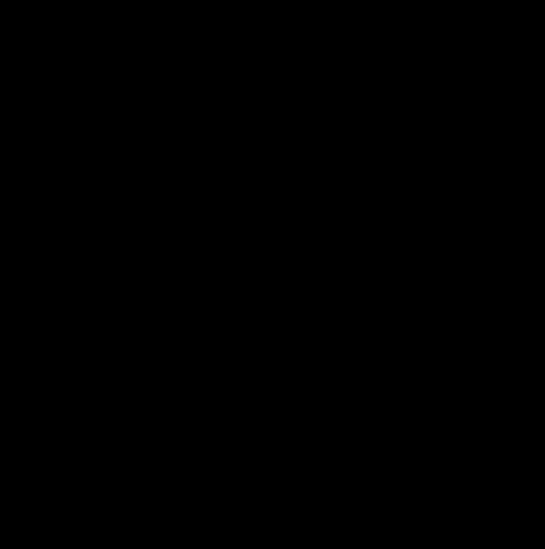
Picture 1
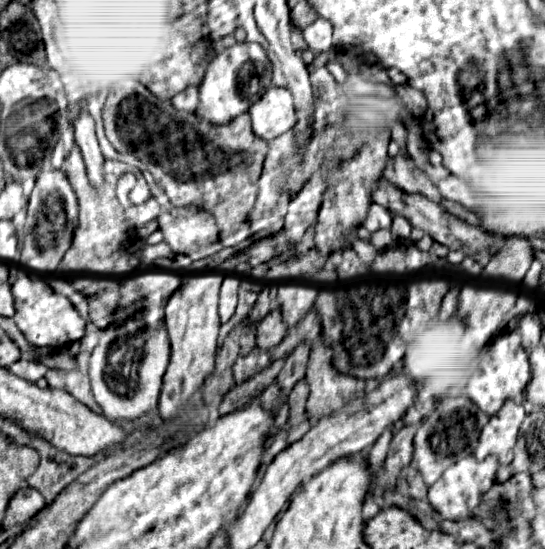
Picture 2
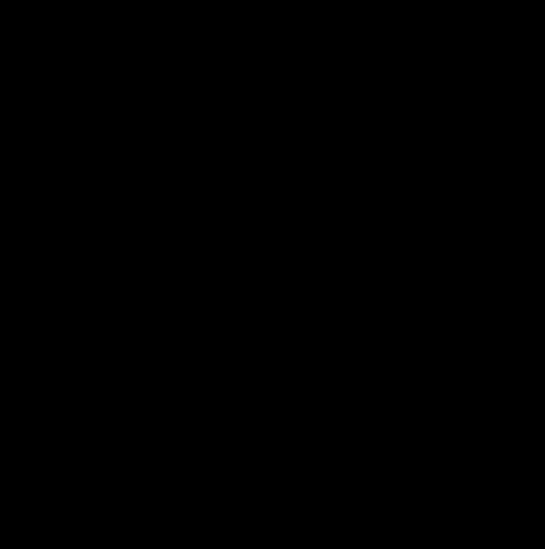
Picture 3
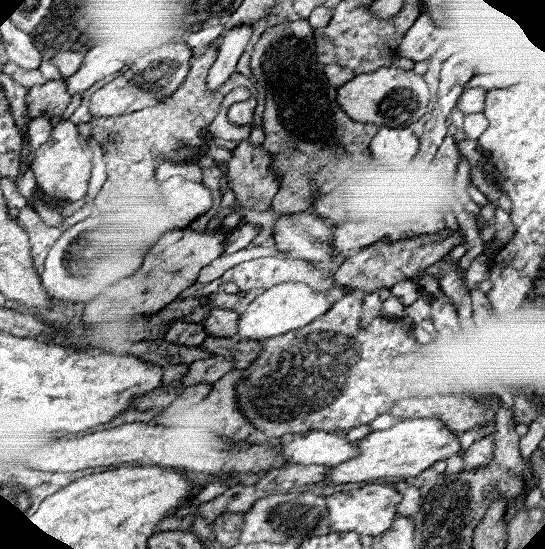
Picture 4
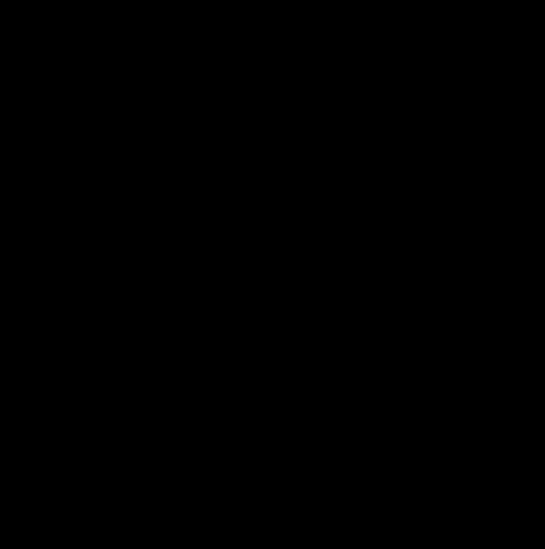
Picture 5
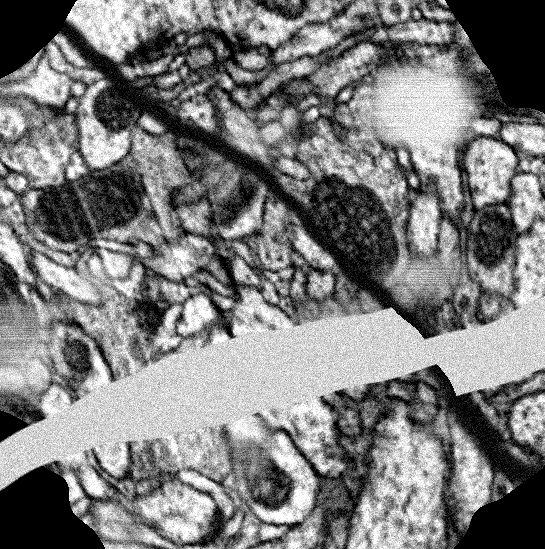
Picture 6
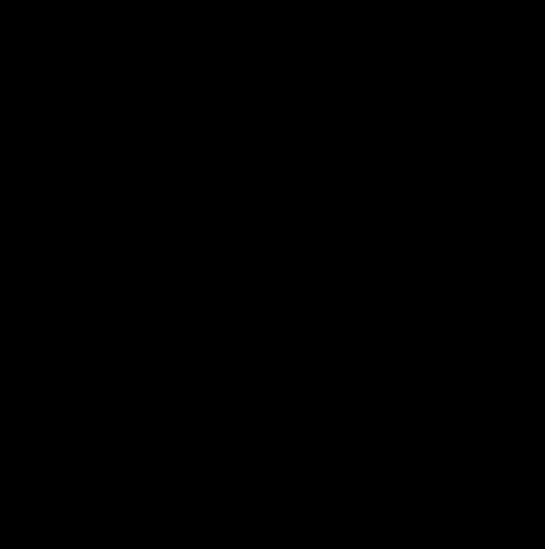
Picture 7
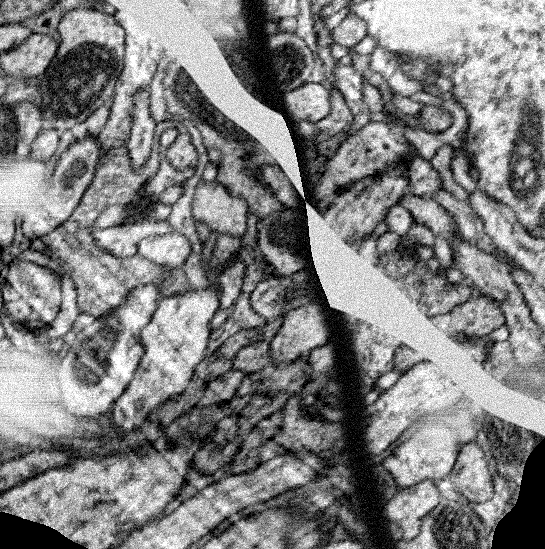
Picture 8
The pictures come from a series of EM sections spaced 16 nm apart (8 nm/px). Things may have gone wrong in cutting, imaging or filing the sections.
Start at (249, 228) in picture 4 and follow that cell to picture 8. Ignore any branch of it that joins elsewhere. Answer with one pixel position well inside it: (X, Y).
(231, 279)

